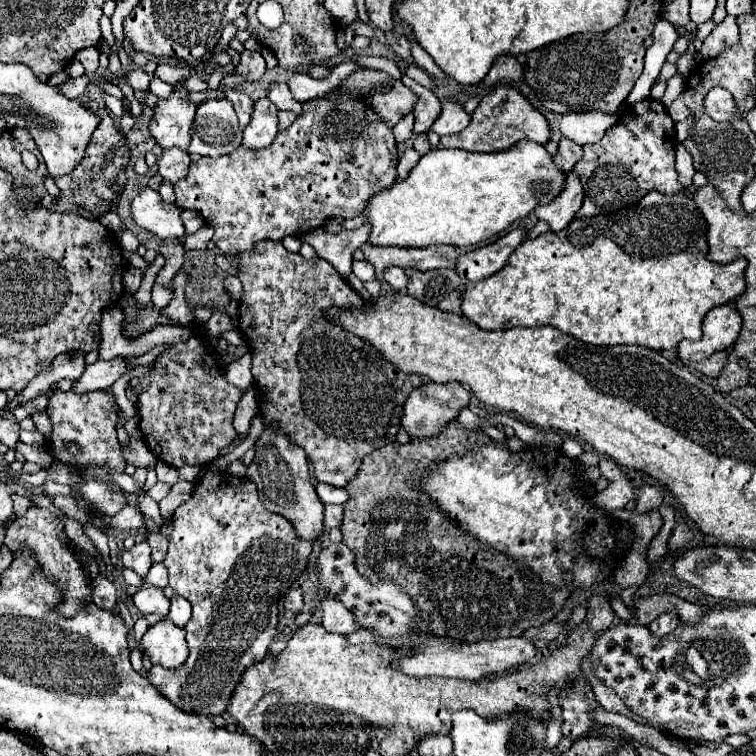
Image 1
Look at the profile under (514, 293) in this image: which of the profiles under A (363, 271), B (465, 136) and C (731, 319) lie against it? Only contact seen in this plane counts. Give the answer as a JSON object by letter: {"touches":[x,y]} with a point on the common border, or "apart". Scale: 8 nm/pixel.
{"A":"apart","B":"apart","C":{"touches":[702,323]}}

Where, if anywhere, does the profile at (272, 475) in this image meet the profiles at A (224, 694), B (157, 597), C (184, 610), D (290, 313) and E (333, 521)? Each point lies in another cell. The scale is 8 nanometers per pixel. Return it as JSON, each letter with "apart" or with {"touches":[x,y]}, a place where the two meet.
{"A":{"touches":[276,513]},"B":"apart","C":"apart","D":{"touches":[295,445]},"E":{"touches":[323,518]}}

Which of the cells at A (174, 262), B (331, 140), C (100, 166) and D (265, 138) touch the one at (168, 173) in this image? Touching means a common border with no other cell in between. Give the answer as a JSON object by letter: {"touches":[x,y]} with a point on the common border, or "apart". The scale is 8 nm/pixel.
{"A":"apart","B":{"touches":[185,176]},"C":"apart","D":"apart"}

